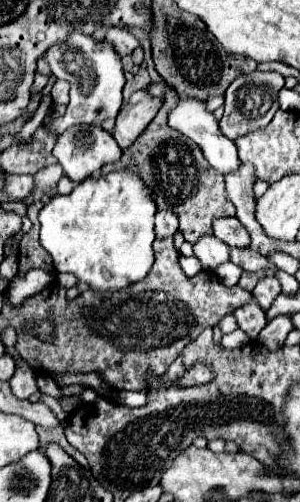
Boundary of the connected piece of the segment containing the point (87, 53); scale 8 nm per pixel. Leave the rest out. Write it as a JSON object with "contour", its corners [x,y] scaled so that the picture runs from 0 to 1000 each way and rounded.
{"contour":[[[257,62],[237,66],[217,86],[163,94],[150,114],[163,122],[170,149],[237,165],[237,201],[223,209],[217,229],[150,245],[170,265],[203,269],[223,253],[263,245],[330,249],[357,233],[390,233],[403,217],[403,177],[417,169],[417,153],[403,137],[403,114],[390,110],[383,94],[370,94],[370,86],[357,86],[350,78],[317,82],[303,70],[277,70]]]}

